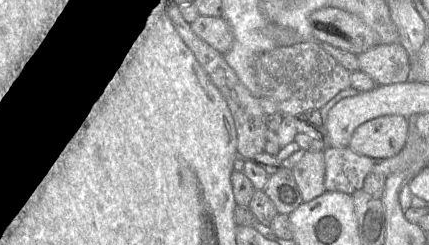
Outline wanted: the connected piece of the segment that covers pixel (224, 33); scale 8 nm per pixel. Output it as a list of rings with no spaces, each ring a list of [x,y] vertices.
[[[198,16],[190,23],[191,30],[220,54],[225,55],[233,43],[231,27],[222,17]]]

